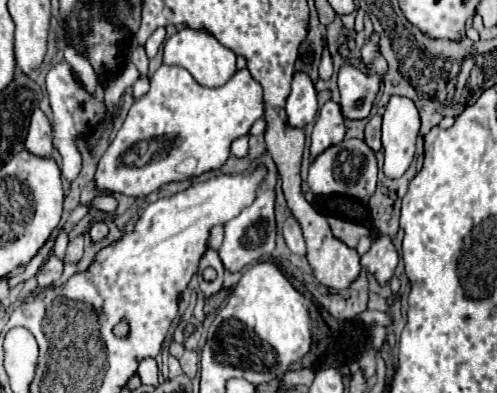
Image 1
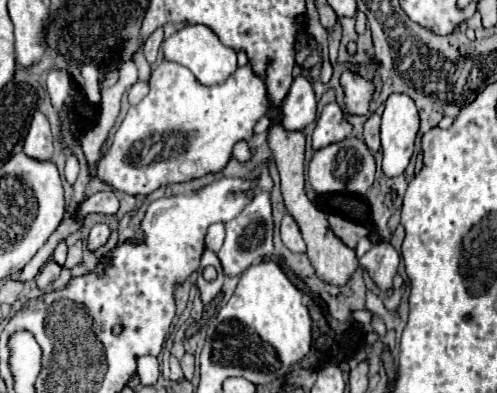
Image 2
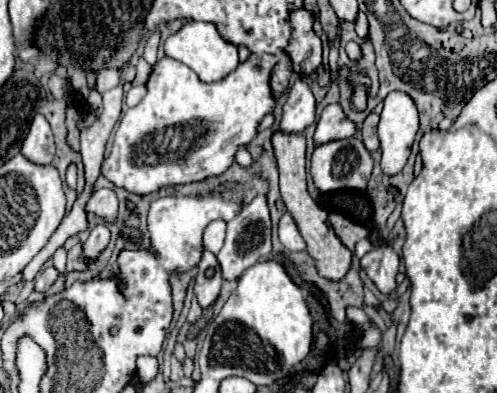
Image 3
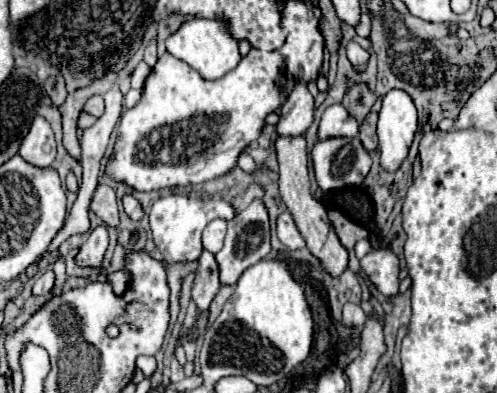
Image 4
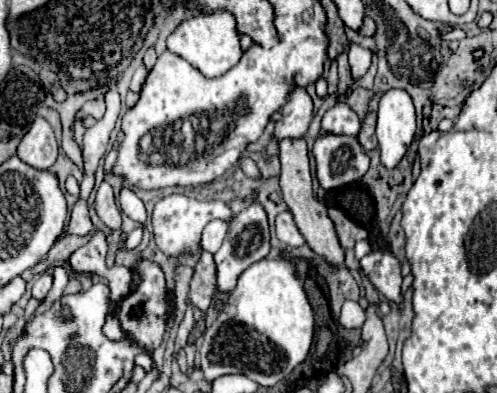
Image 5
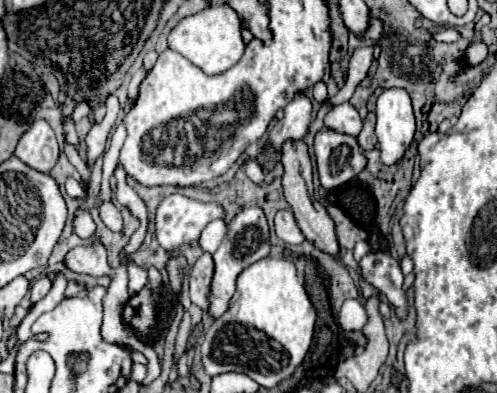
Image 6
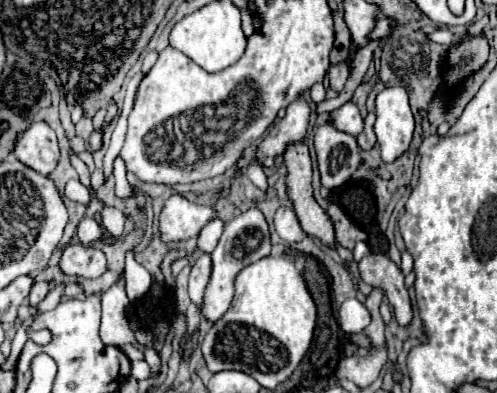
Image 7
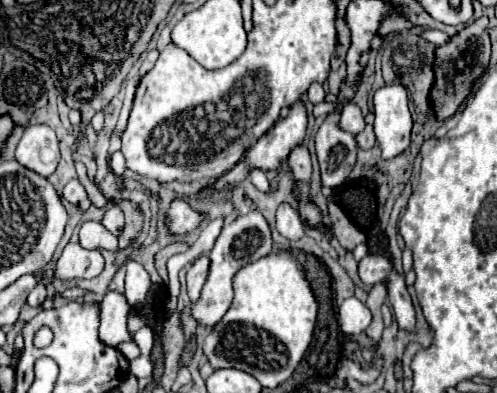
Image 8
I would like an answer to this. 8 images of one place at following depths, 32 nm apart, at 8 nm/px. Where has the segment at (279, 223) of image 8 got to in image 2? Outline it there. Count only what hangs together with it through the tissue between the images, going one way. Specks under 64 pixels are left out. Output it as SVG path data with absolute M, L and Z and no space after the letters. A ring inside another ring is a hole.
M286 214L284 220L282 220L282 226L280 226L280 236L282 236L282 242L288 250L292 252L306 252L306 244L302 240L302 234L300 234L300 228L296 224L296 220Z

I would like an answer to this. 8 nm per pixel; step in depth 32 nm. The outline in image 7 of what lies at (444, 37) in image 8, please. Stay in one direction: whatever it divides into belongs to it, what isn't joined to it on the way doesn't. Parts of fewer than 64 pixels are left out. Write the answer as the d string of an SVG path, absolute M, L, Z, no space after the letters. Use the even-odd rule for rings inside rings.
M438 29L427 35L430 40L439 44L452 44L458 41L458 36L447 29Z

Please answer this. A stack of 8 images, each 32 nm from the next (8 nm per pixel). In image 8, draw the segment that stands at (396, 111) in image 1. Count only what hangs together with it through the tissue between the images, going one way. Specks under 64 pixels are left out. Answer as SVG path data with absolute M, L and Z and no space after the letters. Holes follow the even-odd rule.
M400 84L382 86L374 94L374 114L374 132L382 148L382 158L392 160L410 144L412 114L408 110L406 88L400 88Z

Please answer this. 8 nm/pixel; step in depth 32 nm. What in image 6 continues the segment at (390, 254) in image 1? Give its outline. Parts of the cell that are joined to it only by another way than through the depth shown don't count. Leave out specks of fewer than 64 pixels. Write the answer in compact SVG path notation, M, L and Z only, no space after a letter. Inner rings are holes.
M370 252L360 260L362 276L380 292L384 294L390 304L396 308L398 316L406 316L406 294L402 290L402 272L400 262L394 260L388 252Z

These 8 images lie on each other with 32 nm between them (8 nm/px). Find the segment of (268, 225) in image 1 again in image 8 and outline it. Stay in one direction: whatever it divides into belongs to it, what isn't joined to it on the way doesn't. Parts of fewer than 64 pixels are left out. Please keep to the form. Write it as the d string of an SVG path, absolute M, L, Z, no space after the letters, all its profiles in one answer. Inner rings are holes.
M258 210L248 212L248 214L238 214L234 220L226 220L226 224L222 228L222 234L216 240L216 246L210 252L210 260L212 260L210 274L208 274L208 280L204 284L200 300L192 308L194 318L200 324L206 324L206 326L218 324L222 320L222 316L226 314L226 310L230 308L230 302L232 302L232 296L234 296L232 280L234 280L236 272L240 268L244 268L246 264L250 264L250 262L254 262L254 260L258 260L258 258L262 258L270 252L272 252L270 226Z

